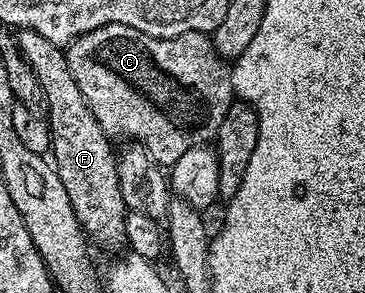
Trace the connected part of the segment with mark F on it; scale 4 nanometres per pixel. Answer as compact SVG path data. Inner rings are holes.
M19 30L17 41L24 60L32 66L47 97L48 110L45 118L51 127L51 150L53 155L55 154L53 165L61 176L61 184L65 184L65 192L69 192L69 204L73 204L73 212L83 225L83 233L94 245L96 242L97 245L108 246L111 250L117 249L119 245L122 247L127 241L125 220L129 211L121 196L121 184L117 176L117 154L114 149L111 151L112 139L108 138L101 124L97 124L85 96L81 96L81 88L77 88L77 80L73 80L73 72L69 70L64 47L45 40L45 36L32 30Z

